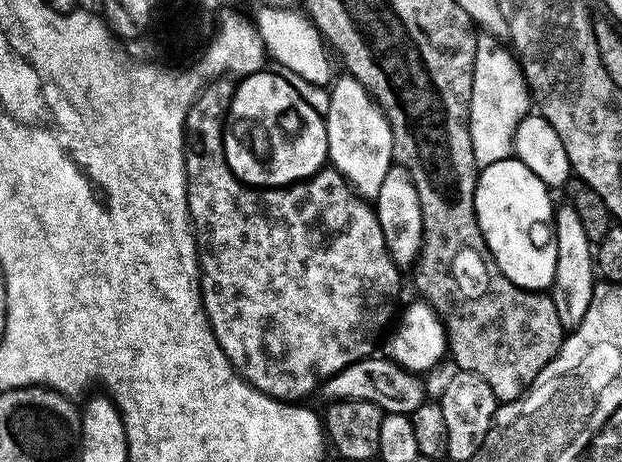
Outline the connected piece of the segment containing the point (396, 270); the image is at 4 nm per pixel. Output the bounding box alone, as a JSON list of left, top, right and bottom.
[186,76,402,403]

